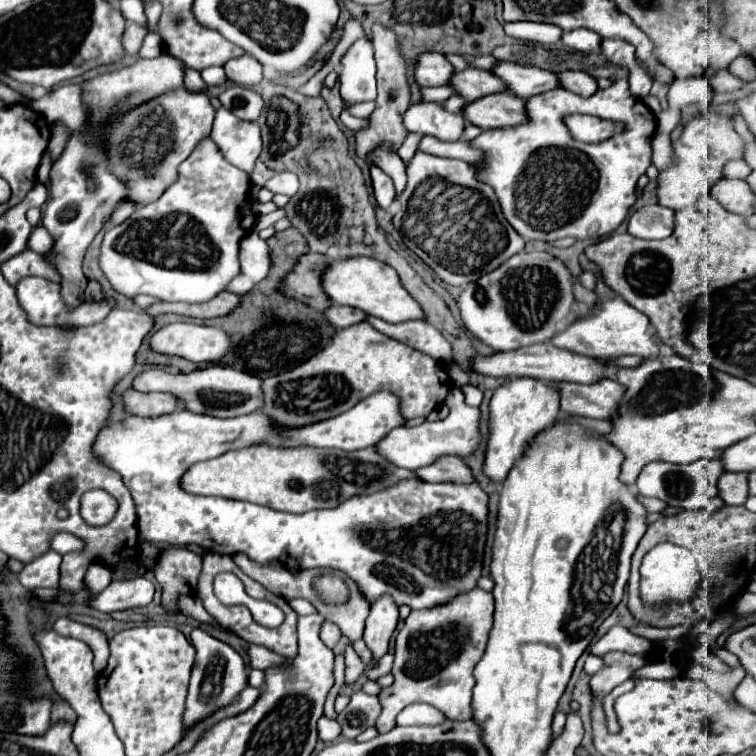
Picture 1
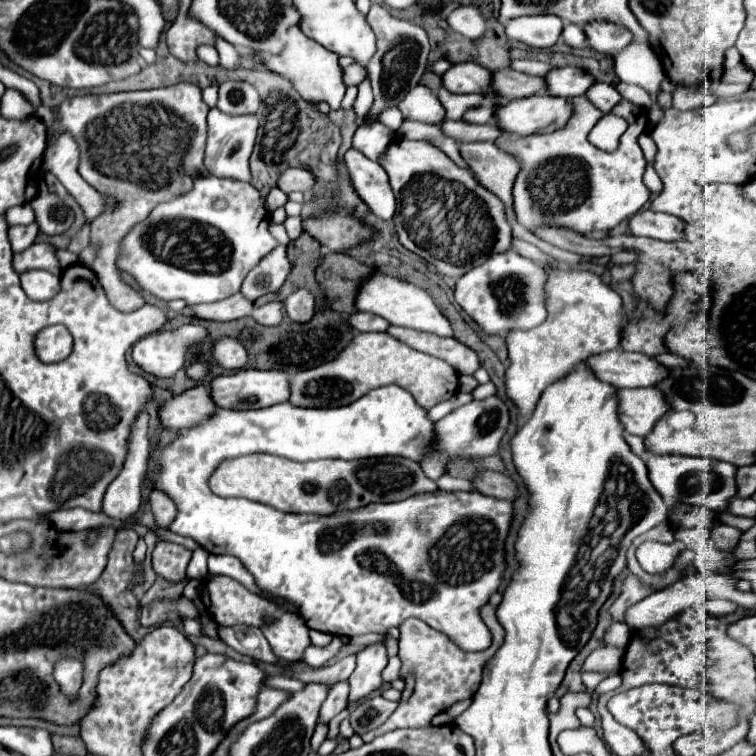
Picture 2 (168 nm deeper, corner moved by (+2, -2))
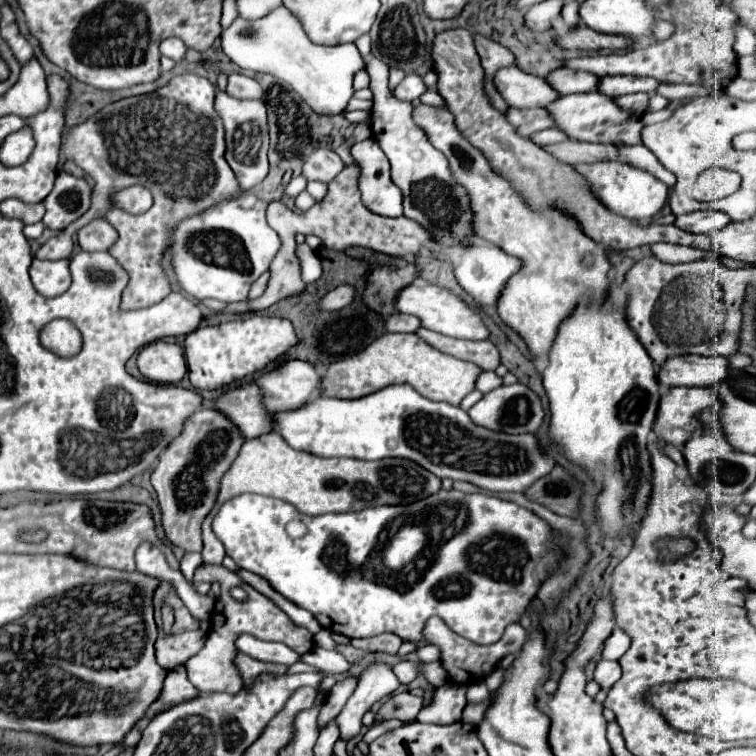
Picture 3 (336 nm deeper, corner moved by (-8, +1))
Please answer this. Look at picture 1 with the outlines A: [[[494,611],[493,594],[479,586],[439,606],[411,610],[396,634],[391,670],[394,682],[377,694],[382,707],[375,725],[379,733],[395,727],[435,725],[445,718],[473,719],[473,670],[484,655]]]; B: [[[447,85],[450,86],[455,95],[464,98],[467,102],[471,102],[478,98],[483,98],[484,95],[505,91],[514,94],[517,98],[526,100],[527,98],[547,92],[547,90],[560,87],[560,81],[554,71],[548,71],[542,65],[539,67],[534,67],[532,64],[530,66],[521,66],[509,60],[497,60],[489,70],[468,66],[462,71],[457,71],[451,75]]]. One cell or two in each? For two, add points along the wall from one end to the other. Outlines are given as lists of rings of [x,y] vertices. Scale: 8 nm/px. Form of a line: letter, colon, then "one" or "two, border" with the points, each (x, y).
A: two, border (445, 717), (433, 705), (413, 702), (409, 703), (395, 717), (395, 726)
B: two, border (489, 70), (502, 82), (507, 90)

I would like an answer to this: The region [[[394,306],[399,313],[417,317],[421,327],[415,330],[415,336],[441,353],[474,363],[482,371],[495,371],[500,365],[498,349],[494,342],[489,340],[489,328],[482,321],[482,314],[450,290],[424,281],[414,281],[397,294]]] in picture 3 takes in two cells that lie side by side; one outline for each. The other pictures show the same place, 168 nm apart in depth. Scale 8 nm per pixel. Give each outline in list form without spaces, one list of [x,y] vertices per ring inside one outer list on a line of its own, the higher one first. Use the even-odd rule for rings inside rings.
[[[414,281],[397,294],[394,306],[399,313],[417,317],[421,327],[430,331],[465,340],[482,341],[489,338],[489,328],[482,321],[482,314],[444,287],[430,285],[424,281]]]
[[[423,327],[415,330],[415,336],[420,337],[420,339],[426,341],[428,345],[432,345],[434,349],[438,349],[441,353],[474,363],[482,371],[495,371],[496,367],[500,365],[498,349],[489,338],[482,341],[458,339]]]

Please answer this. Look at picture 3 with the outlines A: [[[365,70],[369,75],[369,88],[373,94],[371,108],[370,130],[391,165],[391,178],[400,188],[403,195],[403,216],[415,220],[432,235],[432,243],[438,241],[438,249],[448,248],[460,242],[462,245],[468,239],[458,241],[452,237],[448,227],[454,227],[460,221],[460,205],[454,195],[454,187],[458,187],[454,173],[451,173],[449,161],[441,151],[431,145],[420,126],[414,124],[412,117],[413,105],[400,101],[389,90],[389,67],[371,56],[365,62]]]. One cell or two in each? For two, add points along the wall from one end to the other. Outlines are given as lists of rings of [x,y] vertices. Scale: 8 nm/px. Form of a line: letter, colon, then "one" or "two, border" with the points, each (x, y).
A: one

